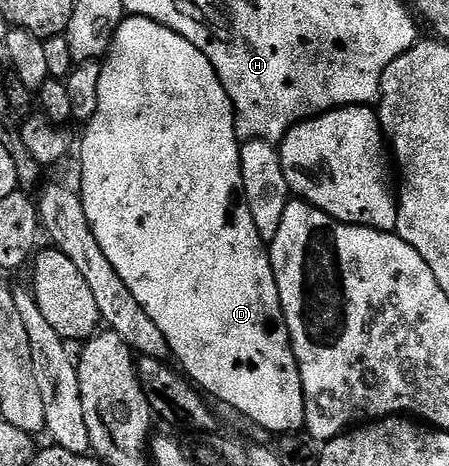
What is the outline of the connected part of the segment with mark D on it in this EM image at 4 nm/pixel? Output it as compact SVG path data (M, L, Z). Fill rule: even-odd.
M125 16L122 24L116 29L116 34L112 36L112 48L108 50L106 60L101 64L100 78L98 79L98 105L96 107L96 114L88 120L85 129L88 130L85 131L84 138L81 141L79 138L78 141L78 149L80 145L80 185L78 184L78 192L84 204L86 219L90 223L90 231L94 231L94 239L98 239L98 247L102 247L102 251L106 254L106 259L110 259L110 264L113 265L114 271L118 271L118 275L122 275L122 283L126 283L126 287L130 287L131 293L134 294L134 299L138 299L138 303L142 303L142 311L146 311L146 315L150 315L150 319L154 319L154 323L158 323L158 331L162 331L162 335L166 335L166 343L168 344L171 356L173 358L177 357L180 360L181 366L179 365L179 368L183 370L188 380L203 390L209 398L215 399L217 397L222 404L229 405L232 409L237 409L242 416L249 417L254 424L261 425L264 429L269 429L270 432L274 433L273 435L295 434L297 431L303 430L304 392L302 391L302 375L300 374L300 368L292 350L292 340L286 327L284 308L278 295L278 283L274 279L272 254L269 246L258 235L258 227L254 227L254 219L250 216L250 207L244 198L242 167L240 166L241 142L236 136L236 108L230 103L230 95L226 95L226 91L222 87L222 83L218 79L218 75L214 71L210 59L206 59L206 55L202 55L202 51L198 51L198 47L194 47L194 43L182 39L182 35L178 35L170 27L166 27L149 17Z

